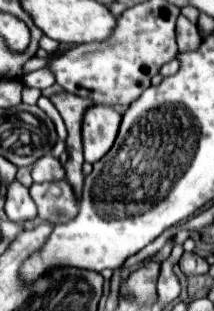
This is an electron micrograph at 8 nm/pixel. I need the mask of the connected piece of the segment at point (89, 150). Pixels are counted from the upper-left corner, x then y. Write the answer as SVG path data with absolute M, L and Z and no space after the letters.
M96 104L84 114L82 140L84 140L84 160L98 162L114 144L120 126L120 114L108 106Z

